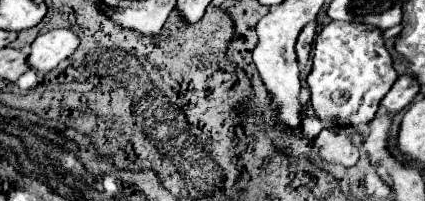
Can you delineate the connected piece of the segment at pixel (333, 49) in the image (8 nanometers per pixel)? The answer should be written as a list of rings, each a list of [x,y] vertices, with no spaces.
[[[330,21],[320,29],[314,41],[314,57],[312,57],[312,71],[308,73],[306,81],[310,87],[310,101],[316,111],[316,117],[326,123],[336,123],[338,127],[358,127],[362,123],[370,123],[376,117],[380,99],[390,91],[394,81],[398,79],[392,59],[388,51],[384,49],[382,31],[372,29],[368,25],[358,23],[342,23],[342,21]]]

